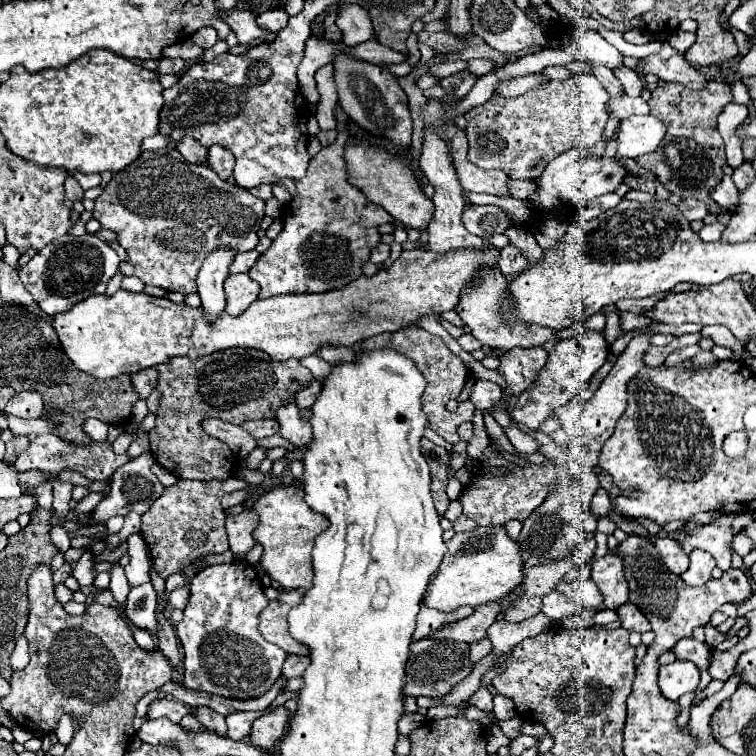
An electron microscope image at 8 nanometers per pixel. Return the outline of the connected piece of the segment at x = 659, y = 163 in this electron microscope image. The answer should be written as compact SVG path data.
M696 67L708 77L708 87L690 91L678 83L664 83L656 87L648 99L650 113L666 125L666 137L656 151L640 155L640 167L658 177L658 181L680 199L698 199L708 205L710 215L720 215L722 207L712 201L712 189L722 181L722 167L726 165L724 139L716 129L718 113L732 101L730 87L720 79L716 67Z

